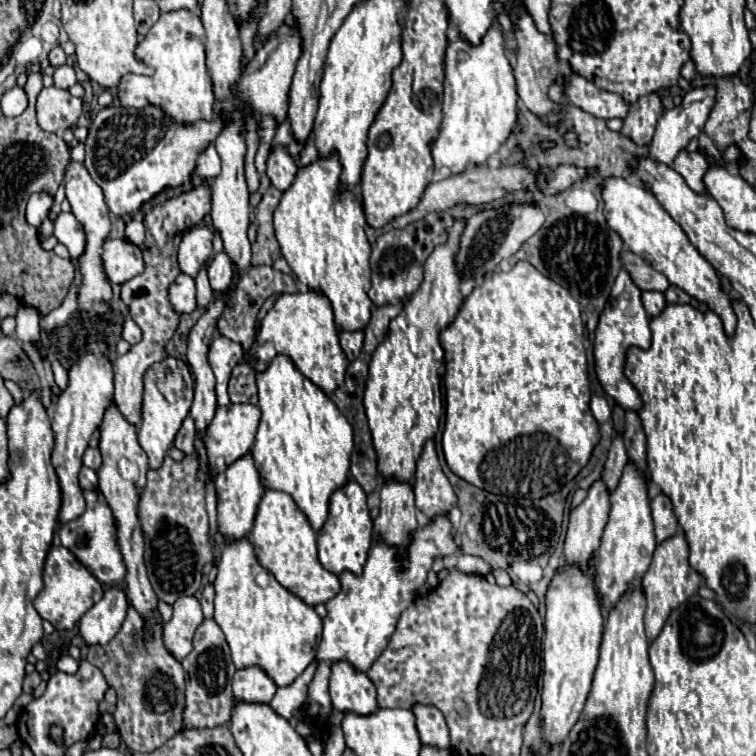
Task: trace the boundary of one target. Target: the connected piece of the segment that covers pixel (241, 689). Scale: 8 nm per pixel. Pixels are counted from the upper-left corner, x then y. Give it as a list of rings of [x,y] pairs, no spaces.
[[[258,666],[238,670],[234,674],[232,686],[236,702],[248,702],[248,704],[270,704],[270,700],[278,690],[278,686]]]

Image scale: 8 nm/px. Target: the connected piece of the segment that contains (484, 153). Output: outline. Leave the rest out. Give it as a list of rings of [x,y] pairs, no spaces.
[[[494,24],[480,46],[470,46],[464,38],[448,44],[444,58],[444,102],[440,136],[432,144],[434,168],[450,168],[452,174],[464,172],[468,164],[480,166],[500,150],[516,122],[516,82],[504,50],[502,28]]]

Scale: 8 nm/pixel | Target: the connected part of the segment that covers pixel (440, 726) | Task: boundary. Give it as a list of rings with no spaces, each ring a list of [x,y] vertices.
[[[414,706],[412,708],[416,716],[416,728],[420,732],[422,744],[430,748],[450,748],[450,736],[448,726],[438,708],[432,706]]]

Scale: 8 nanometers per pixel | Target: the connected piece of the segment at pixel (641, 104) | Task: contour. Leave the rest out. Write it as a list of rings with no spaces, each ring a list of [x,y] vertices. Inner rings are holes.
[[[648,94],[636,100],[630,106],[628,118],[624,120],[624,126],[620,132],[630,140],[634,140],[638,146],[650,144],[656,130],[656,122],[658,122],[658,112],[662,114],[662,104],[658,94]]]

